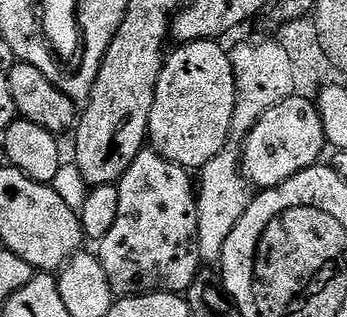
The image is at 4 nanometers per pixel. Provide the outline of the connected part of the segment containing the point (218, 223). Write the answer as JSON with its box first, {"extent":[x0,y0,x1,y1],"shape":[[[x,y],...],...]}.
{"extent":[196,40,298,265],"shape":[[[277,40],[238,43],[234,47],[231,46],[229,57],[231,66],[234,67],[236,81],[236,103],[234,119],[231,123],[234,139],[230,139],[226,148],[214,160],[204,165],[198,175],[196,206],[198,207],[199,253],[201,260],[208,265],[219,264],[226,239],[230,231],[234,231],[238,219],[248,209],[252,198],[249,184],[241,173],[243,150],[240,141],[248,136],[266,111],[277,106],[283,99],[293,96],[297,90],[295,87],[298,86],[298,78],[293,71],[290,57]]]}

